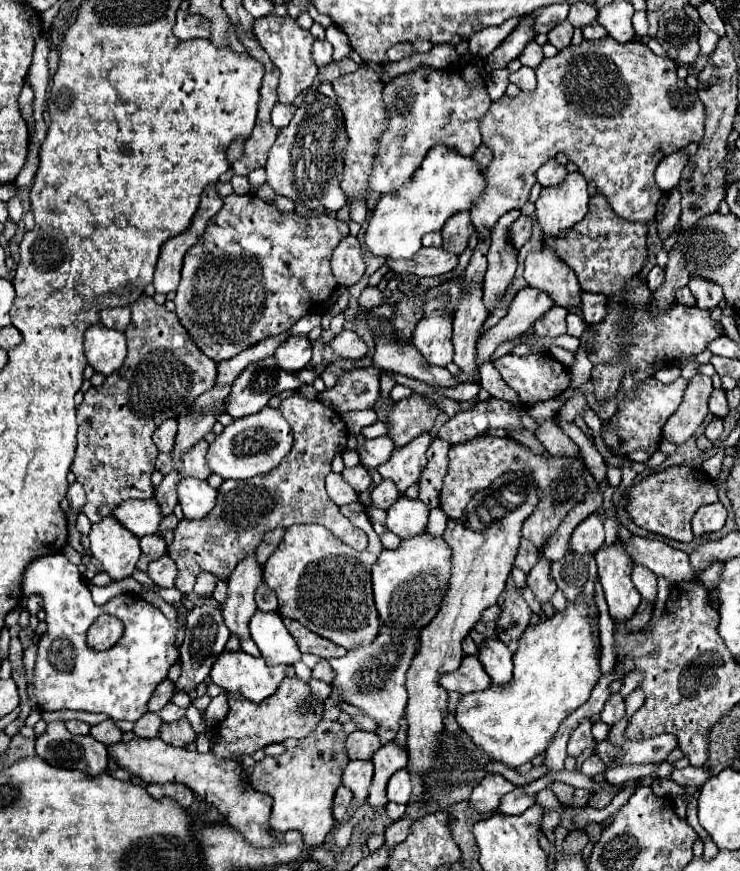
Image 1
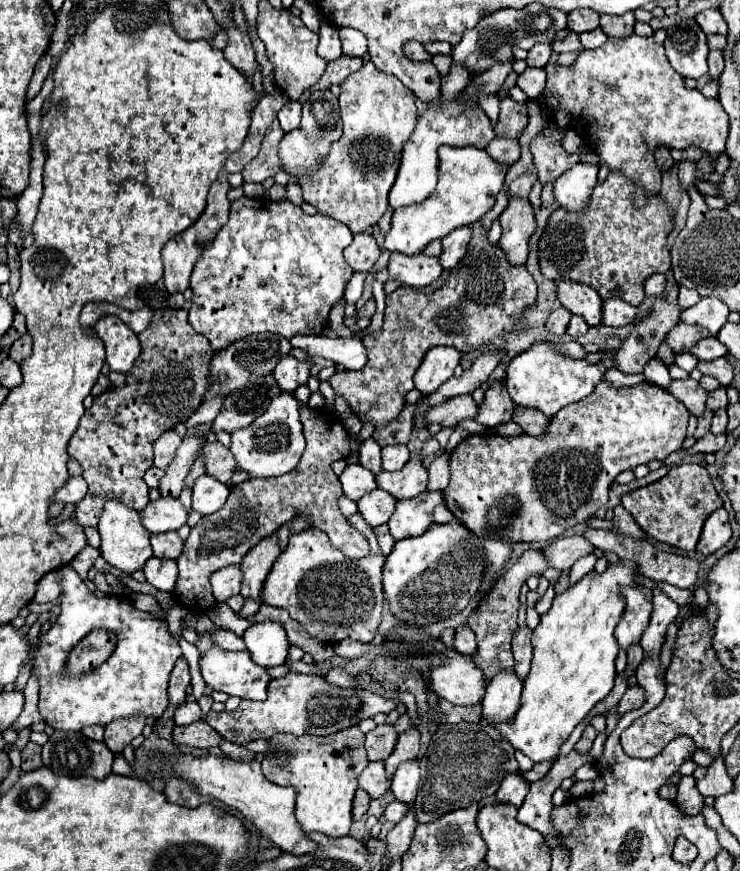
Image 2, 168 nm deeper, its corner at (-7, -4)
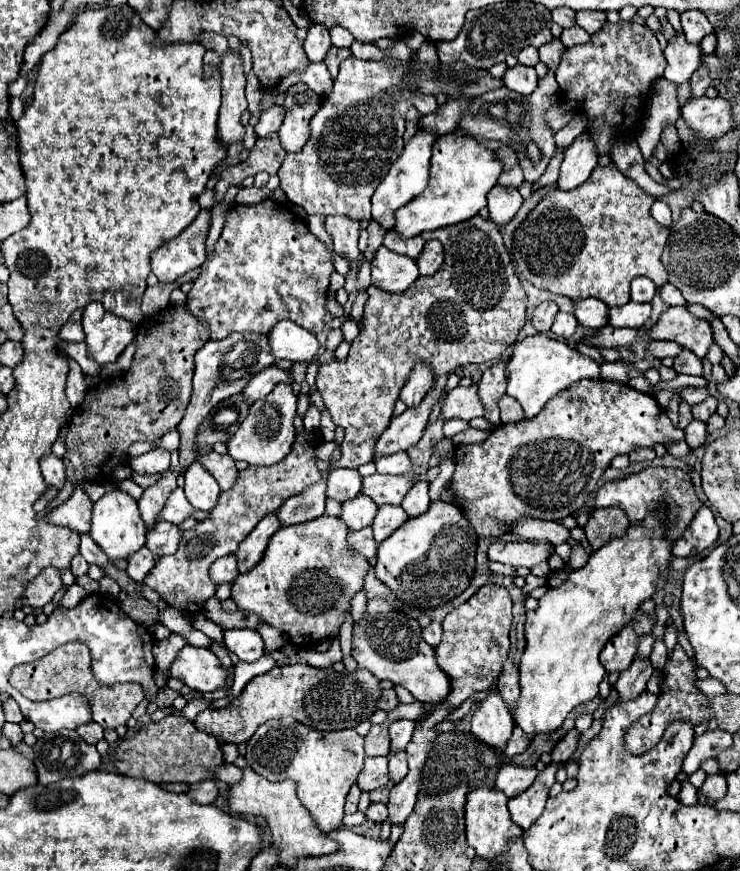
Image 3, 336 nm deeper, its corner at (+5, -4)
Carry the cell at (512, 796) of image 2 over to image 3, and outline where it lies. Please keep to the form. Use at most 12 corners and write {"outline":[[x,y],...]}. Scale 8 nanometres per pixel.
{"outline":[[504,764],[496,790],[514,798],[534,782],[538,770]]}

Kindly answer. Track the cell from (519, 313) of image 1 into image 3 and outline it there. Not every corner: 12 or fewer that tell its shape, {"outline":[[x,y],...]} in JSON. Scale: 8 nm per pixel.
{"outline":[[446,390],[394,416],[374,446],[374,460],[414,446]]}

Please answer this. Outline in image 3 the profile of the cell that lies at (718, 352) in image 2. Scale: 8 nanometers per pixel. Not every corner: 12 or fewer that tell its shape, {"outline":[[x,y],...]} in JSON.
{"outline":[[652,340],[646,346],[654,358],[676,356],[682,346],[668,340]]}

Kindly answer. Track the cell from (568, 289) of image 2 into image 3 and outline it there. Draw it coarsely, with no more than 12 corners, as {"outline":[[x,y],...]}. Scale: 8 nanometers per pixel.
{"outline":[[596,298],[574,302],[576,320],[592,330],[608,324],[608,306]]}

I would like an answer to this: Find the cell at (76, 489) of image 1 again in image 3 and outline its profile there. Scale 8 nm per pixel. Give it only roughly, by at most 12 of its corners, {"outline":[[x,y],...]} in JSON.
{"outline":[[54,454],[40,458],[50,488],[62,490],[66,468]]}

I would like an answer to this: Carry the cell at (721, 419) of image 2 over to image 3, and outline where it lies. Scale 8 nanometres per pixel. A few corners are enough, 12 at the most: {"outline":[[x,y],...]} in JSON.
{"outline":[[708,396],[692,406],[694,418],[706,422],[716,412],[718,400]]}

